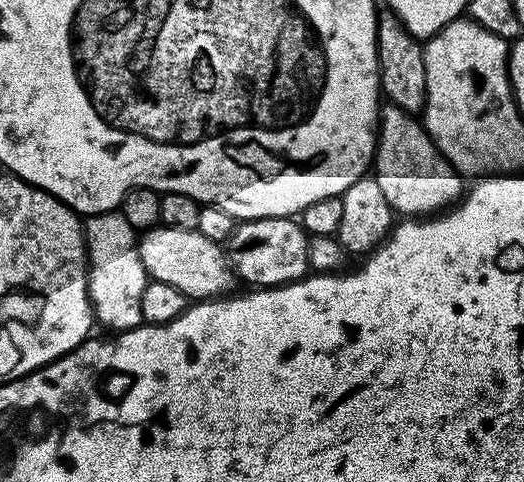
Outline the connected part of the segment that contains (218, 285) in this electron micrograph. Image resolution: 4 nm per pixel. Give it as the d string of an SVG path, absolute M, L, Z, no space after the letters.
M168 225L146 230L138 238L141 263L148 278L177 287L189 299L218 299L230 294L237 278L224 246L205 239L198 229L174 229Z

